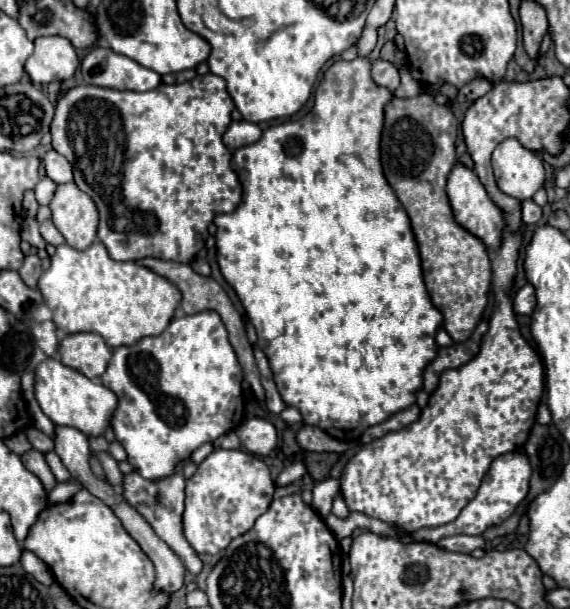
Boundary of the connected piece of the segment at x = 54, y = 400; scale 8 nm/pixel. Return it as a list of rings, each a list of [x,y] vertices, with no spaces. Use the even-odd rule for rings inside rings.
[[[51,357],[35,367],[35,397],[43,413],[53,423],[75,427],[87,437],[99,437],[105,433],[105,429],[111,425],[111,411],[115,411],[117,403],[117,395],[111,389]]]

